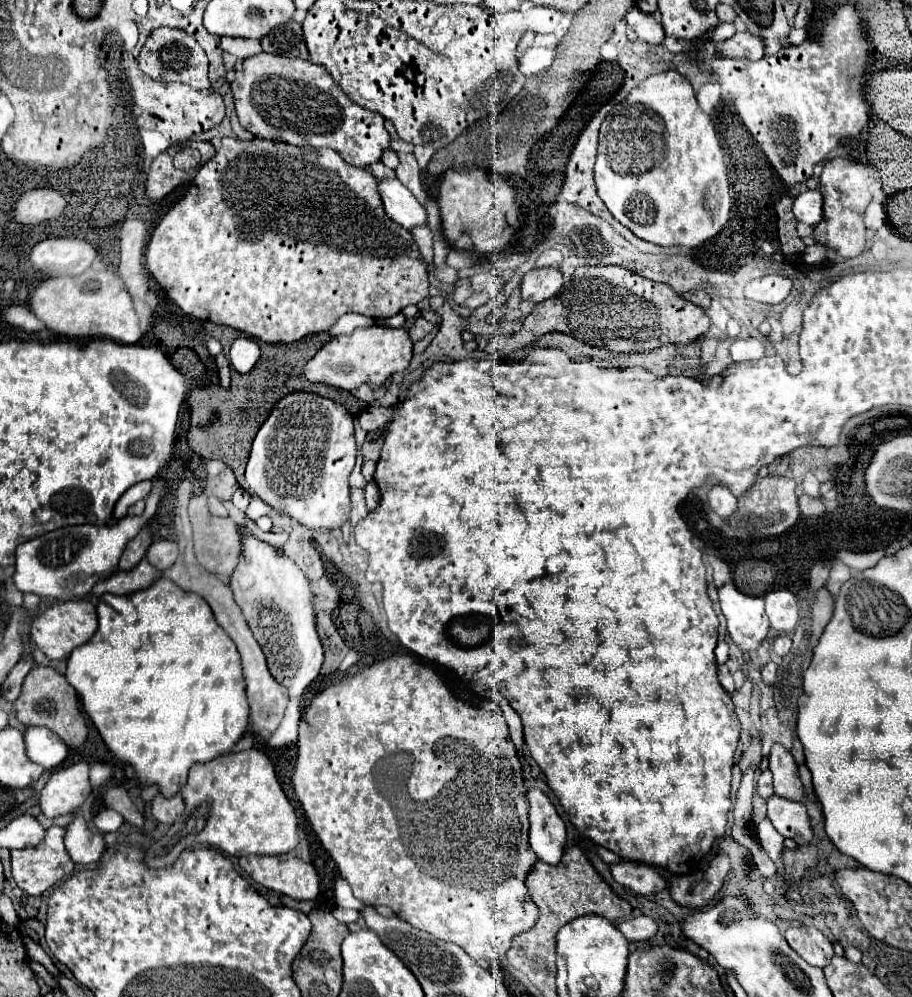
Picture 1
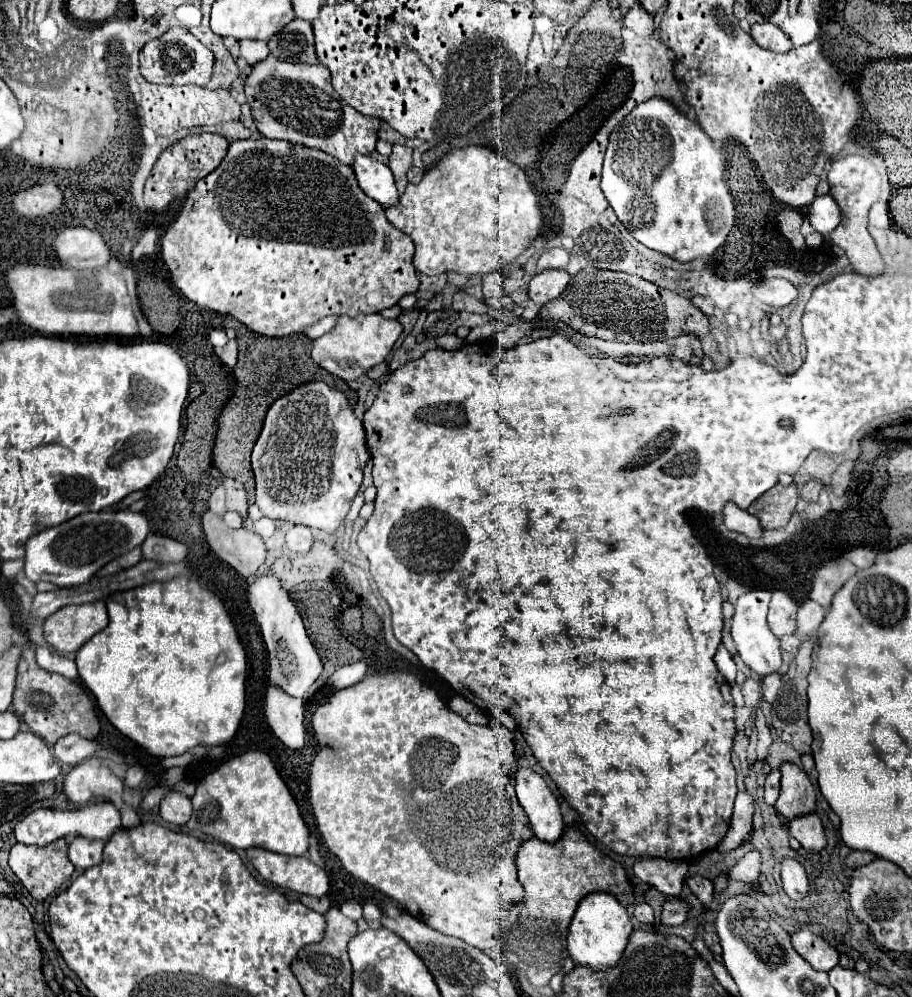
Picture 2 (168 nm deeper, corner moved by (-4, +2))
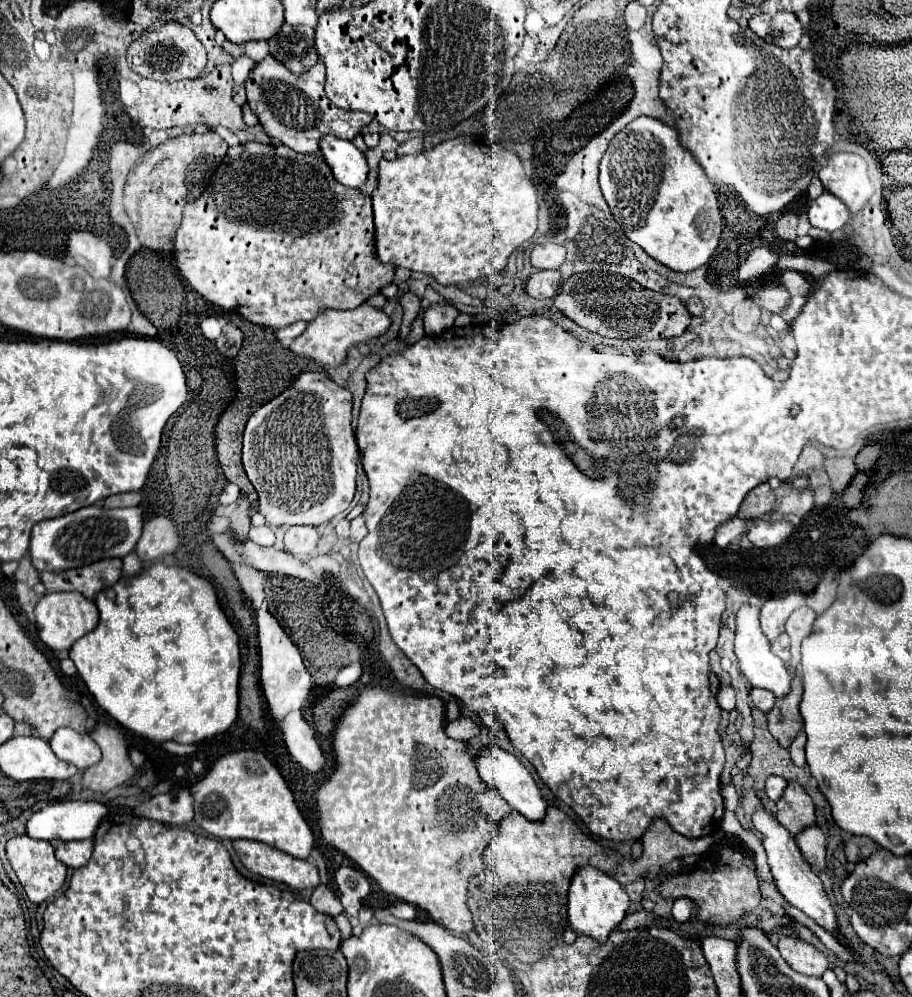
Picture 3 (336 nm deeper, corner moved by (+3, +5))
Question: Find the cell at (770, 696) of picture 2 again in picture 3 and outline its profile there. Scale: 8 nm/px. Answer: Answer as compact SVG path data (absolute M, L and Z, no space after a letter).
M753 688L751 690L751 700L753 700L753 706L757 706L759 710L763 712L769 712L773 702L775 702L775 696L771 696L767 690L763 688Z

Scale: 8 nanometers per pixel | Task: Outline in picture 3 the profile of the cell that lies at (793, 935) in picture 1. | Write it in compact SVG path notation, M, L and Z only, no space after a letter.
M783 936L777 944L781 956L787 960L787 964L801 972L801 974L809 974L809 976L821 976L827 968L829 968L829 960L827 956L817 950L813 944L797 938L797 936Z

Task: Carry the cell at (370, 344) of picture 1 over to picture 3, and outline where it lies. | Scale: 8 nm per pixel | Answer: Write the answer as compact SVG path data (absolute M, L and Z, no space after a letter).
M361 304L355 310L325 310L313 322L307 324L307 330L299 338L295 338L295 342L289 348L295 354L307 356L321 366L341 366L345 364L351 348L383 336L389 330L389 326L391 318L383 310L377 310L369 304Z

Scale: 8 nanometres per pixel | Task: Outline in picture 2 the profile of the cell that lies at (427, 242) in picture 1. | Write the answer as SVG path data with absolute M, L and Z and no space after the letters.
M470 145L462 149L452 149L432 169L424 171L420 183L408 183L398 203L400 205L384 209L386 217L396 229L412 239L416 247L414 267L424 275L440 275L448 271L466 277L494 273L510 265L520 253L524 253L538 237L542 227L538 199L530 187L526 173L490 147Z

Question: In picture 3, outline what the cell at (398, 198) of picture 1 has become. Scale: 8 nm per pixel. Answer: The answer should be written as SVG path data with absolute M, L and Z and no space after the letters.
M327 136L321 142L321 156L335 172L335 178L347 188L361 188L367 180L367 158L349 140Z

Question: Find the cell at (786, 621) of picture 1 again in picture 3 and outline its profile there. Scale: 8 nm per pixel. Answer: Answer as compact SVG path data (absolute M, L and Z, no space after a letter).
M791 592L781 598L771 598L761 608L761 628L769 640L777 638L781 632L785 632L785 622L791 616L793 610L805 604L803 592Z

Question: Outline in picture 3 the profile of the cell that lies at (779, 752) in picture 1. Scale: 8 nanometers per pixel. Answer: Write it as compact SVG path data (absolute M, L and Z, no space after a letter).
M797 780L787 782L787 788L783 796L775 802L775 808L777 808L775 816L779 824L791 834L797 834L809 824L815 824L813 800Z

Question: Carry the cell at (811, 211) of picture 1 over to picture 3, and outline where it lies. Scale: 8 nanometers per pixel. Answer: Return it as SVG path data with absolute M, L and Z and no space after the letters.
M823 192L807 210L809 224L813 228L825 230L825 232L835 232L841 230L847 220L849 220L849 210L847 206L835 198L831 192Z

